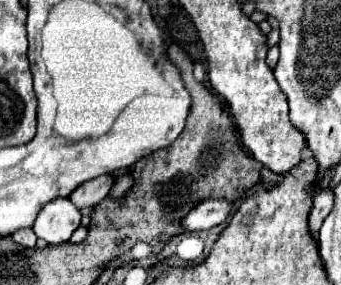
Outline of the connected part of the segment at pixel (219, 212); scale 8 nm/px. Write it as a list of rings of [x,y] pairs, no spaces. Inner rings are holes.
[[[228,199],[202,201],[200,205],[194,207],[194,211],[190,211],[182,219],[182,227],[186,231],[210,229],[210,227],[220,225],[222,221],[226,221],[226,217],[232,213],[232,207],[234,207],[234,201],[228,201]]]

